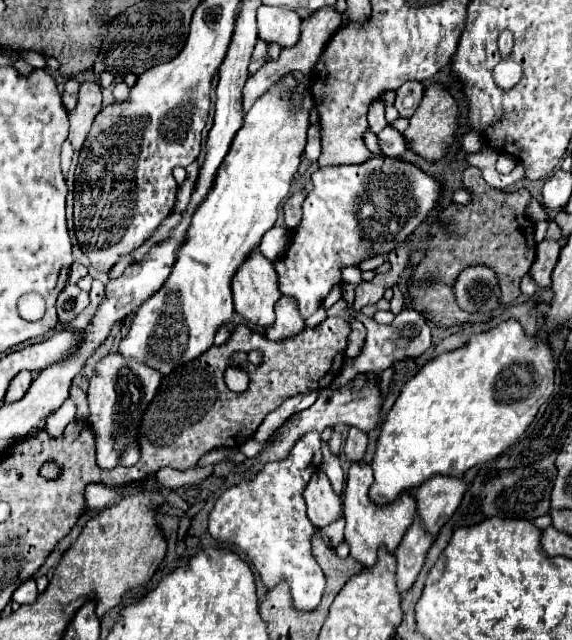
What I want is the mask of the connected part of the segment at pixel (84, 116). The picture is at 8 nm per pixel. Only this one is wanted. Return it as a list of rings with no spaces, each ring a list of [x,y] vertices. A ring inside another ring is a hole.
[[[83,82],[79,90],[79,102],[73,112],[69,112],[71,132],[69,140],[75,150],[79,150],[89,134],[93,118],[101,110],[101,86],[97,82]]]

